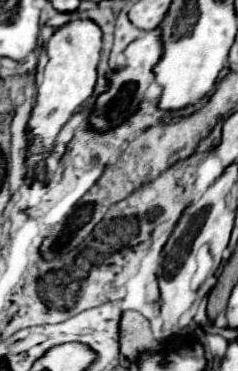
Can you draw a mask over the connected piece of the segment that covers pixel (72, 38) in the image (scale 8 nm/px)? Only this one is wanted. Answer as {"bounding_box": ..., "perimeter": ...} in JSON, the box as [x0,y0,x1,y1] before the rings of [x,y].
{"bounding_box":[27,18,101,170],"perimeter":[[[85,18],[85,20],[73,20],[65,26],[57,28],[49,42],[47,42],[47,66],[43,70],[41,86],[37,88],[37,100],[33,108],[33,118],[29,122],[29,158],[27,164],[33,170],[39,160],[47,160],[51,156],[51,150],[55,146],[57,134],[61,128],[69,122],[69,118],[75,114],[77,106],[81,106],[91,94],[97,80],[97,62],[101,52],[101,28]]]}

